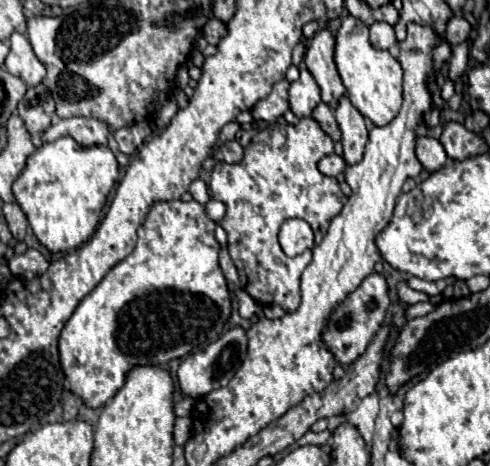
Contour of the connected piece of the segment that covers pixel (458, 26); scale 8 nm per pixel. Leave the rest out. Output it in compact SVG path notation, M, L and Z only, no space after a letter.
M452 16L452 20L448 22L448 30L446 30L446 40L450 46L458 46L462 42L468 40L470 36L470 24L462 18L462 16Z

